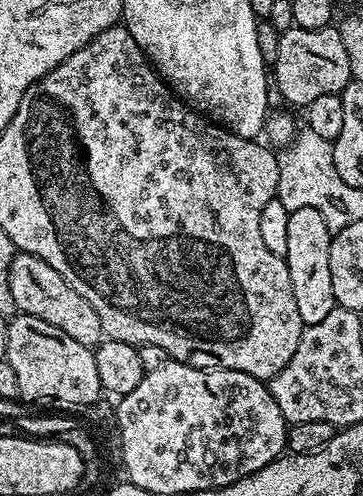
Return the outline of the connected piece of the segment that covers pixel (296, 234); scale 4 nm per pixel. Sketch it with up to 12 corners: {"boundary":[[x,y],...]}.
{"boundary":[[316,209],[288,217],[292,293],[311,327],[335,307],[332,232]]}

